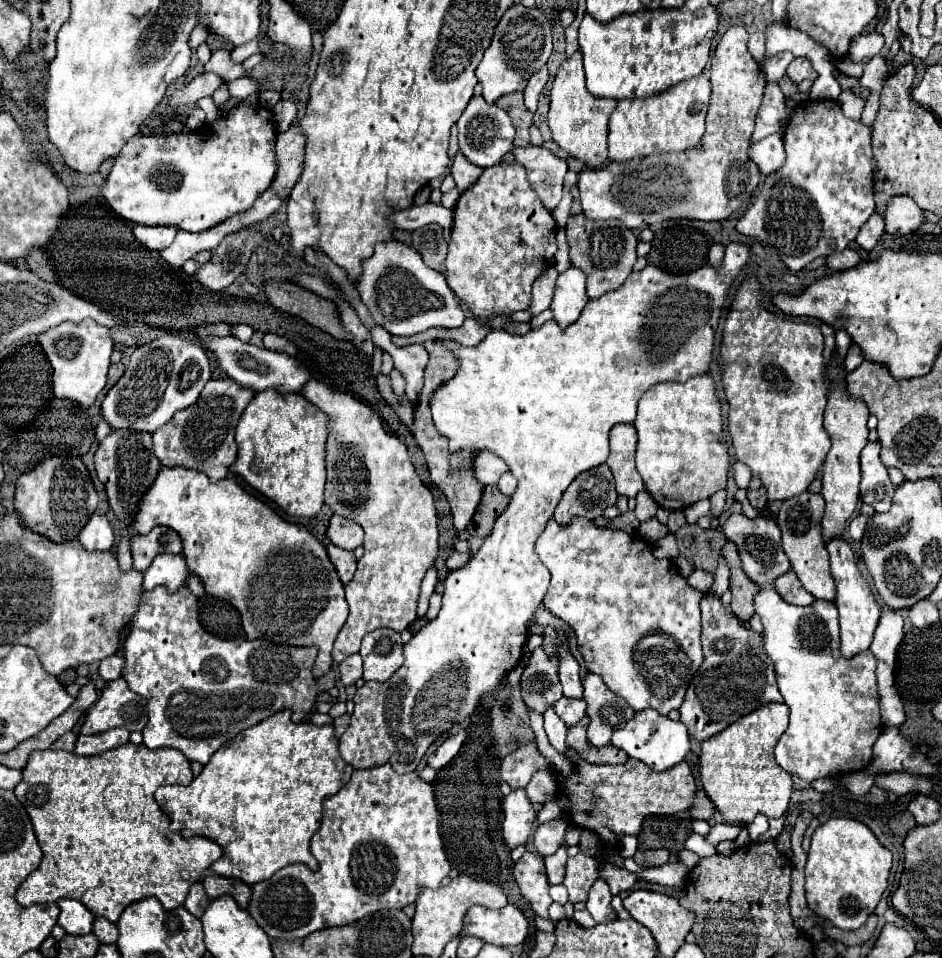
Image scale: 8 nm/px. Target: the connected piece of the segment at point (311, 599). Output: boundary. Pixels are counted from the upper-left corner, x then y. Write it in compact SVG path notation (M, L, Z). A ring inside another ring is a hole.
M162 467L156 483L152 485L152 491L144 495L140 515L136 515L136 531L140 535L146 535L156 526L166 526L178 531L184 543L188 569L202 579L206 591L212 597L224 599L240 611L248 639L266 639L278 645L294 647L316 645L318 657L316 667L312 669L314 679L320 679L330 671L332 643L346 623L348 603L344 597L344 585L340 583L338 573L326 555L326 549L322 547L322 543L318 543L316 537L306 531L306 527L284 521L266 503L246 493L234 477L210 483L204 473L186 467Z

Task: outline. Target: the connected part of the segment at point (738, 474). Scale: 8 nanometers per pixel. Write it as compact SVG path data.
M737 461L732 465L732 473L734 474L736 485L738 485L740 489L746 489L748 483L750 483L750 479L752 479L749 467L740 461Z

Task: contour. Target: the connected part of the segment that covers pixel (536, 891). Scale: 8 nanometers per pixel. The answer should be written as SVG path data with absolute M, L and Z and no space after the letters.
M526 851L512 871L522 897L532 905L534 913L548 919L548 907L552 899L548 895L548 879L544 871L544 859L538 853Z

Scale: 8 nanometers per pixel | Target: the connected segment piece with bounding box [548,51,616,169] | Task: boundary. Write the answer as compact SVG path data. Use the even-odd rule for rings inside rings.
M576 51L568 61L562 63L552 83L550 111L548 111L548 127L552 139L558 143L562 151L566 151L570 157L580 159L590 169L602 167L608 161L606 133L614 109L616 109L616 101L592 99L592 95L588 95L588 89L584 87L584 69L582 69L580 51Z

